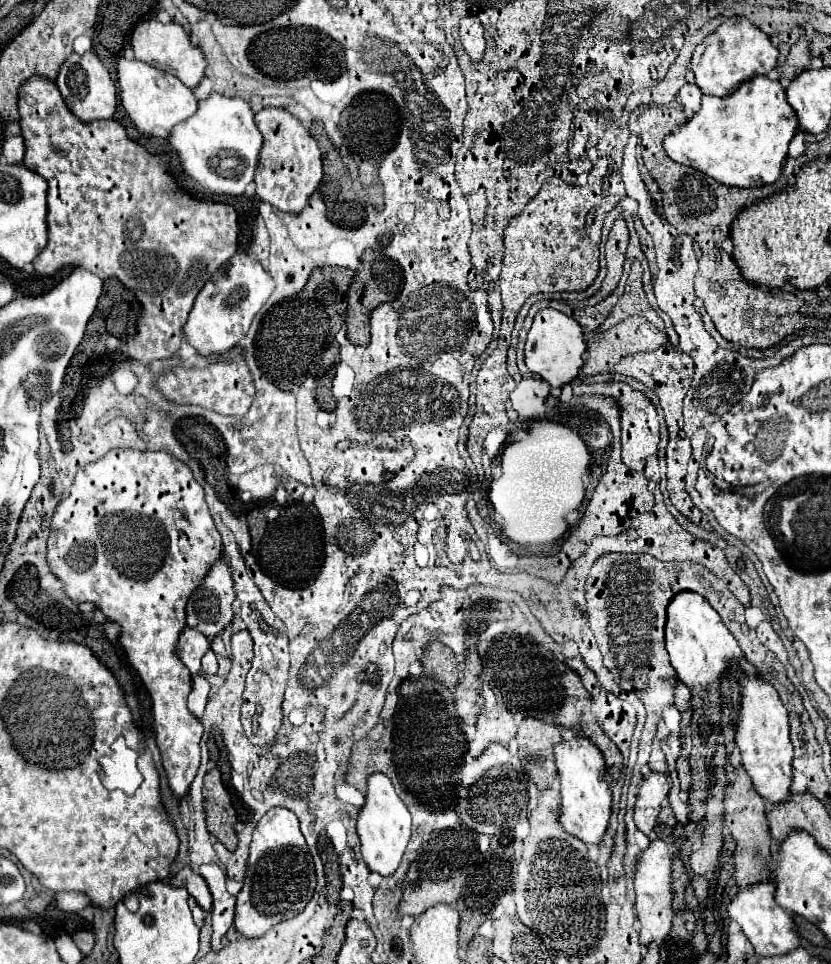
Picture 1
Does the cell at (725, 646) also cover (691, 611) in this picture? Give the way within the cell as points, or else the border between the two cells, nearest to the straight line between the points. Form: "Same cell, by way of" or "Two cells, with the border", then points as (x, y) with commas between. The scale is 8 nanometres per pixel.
Same cell, by way of (707, 630)

